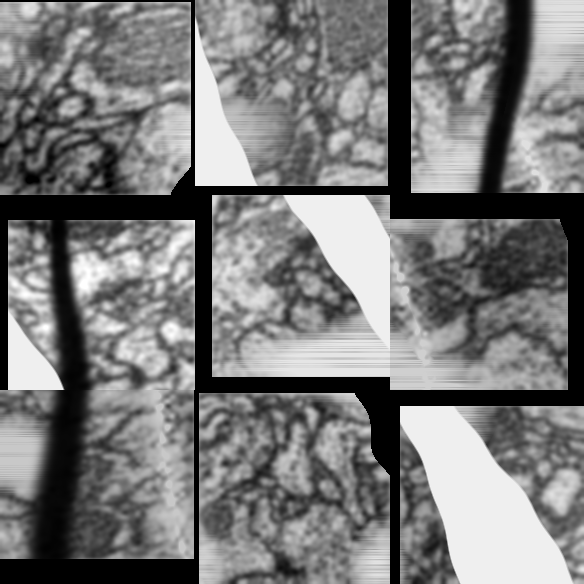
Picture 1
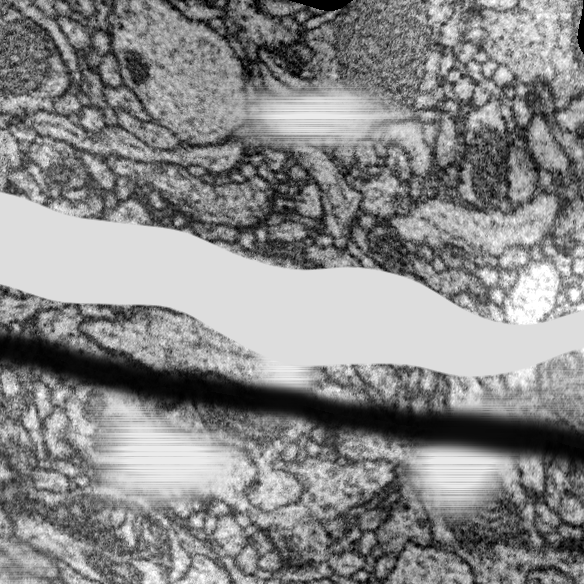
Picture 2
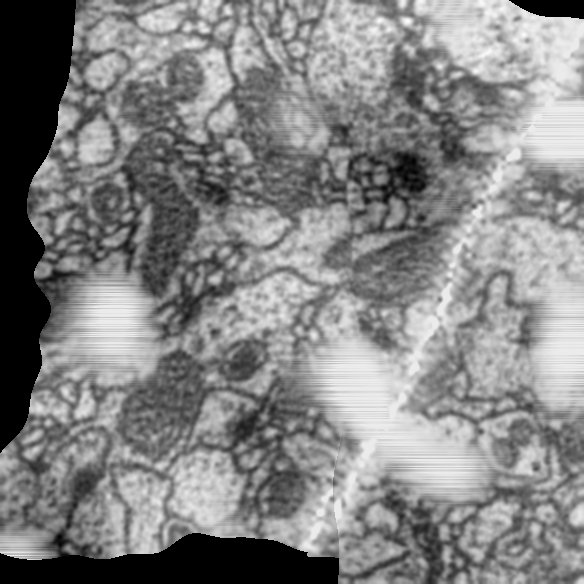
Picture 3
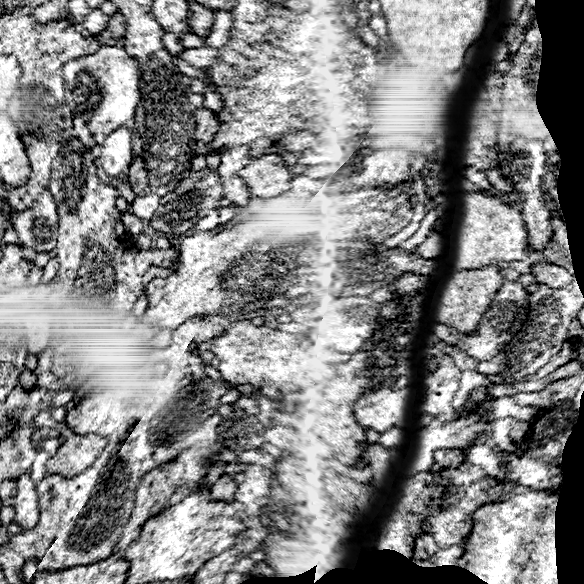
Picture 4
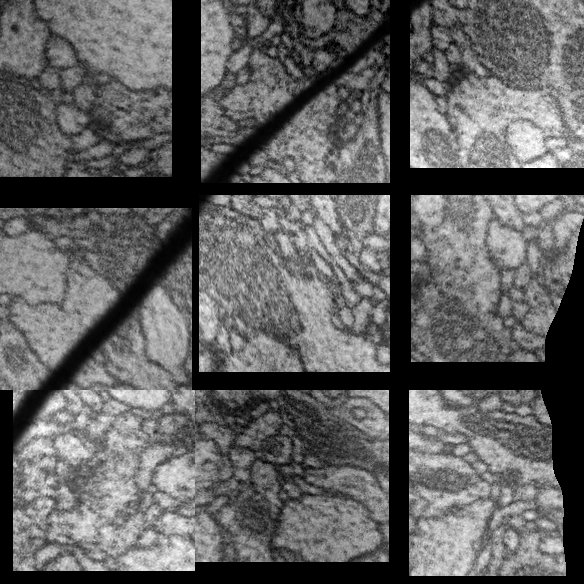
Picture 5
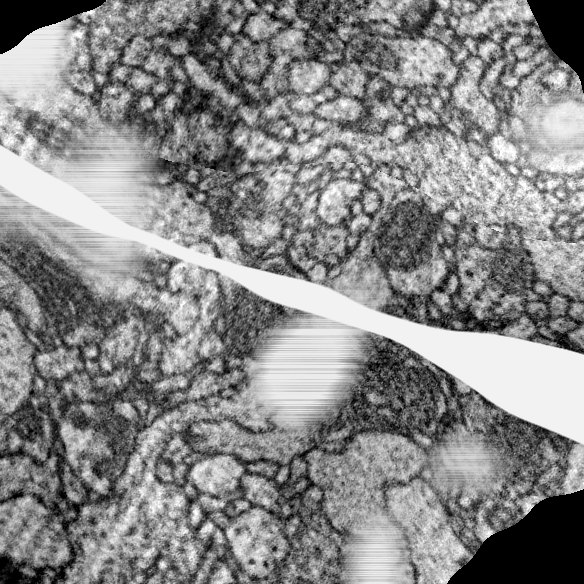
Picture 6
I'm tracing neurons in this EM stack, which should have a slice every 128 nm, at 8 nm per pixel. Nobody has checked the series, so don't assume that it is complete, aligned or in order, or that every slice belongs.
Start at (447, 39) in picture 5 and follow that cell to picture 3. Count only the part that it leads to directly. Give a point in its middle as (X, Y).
(209, 1)

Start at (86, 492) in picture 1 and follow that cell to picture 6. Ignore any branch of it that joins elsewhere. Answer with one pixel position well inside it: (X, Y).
(116, 539)

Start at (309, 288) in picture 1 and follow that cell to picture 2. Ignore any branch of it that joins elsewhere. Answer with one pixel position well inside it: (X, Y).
(371, 520)

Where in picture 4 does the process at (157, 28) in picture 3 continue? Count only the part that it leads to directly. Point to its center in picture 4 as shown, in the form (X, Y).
(54, 9)

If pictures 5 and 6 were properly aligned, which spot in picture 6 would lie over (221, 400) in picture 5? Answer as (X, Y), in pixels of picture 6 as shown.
(153, 399)

